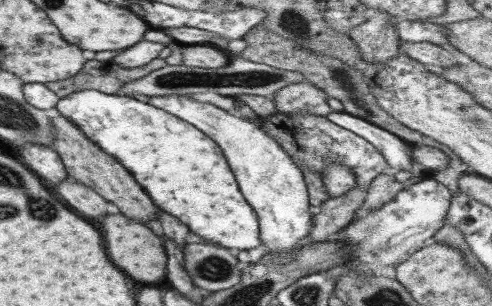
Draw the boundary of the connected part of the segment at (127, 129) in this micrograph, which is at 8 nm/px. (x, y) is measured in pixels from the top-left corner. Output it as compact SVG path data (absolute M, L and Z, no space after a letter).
M93 89L60 98L54 112L66 117L102 151L126 165L152 201L178 217L192 233L233 252L248 251L261 244L254 209L244 201L220 147L202 131L132 96Z

